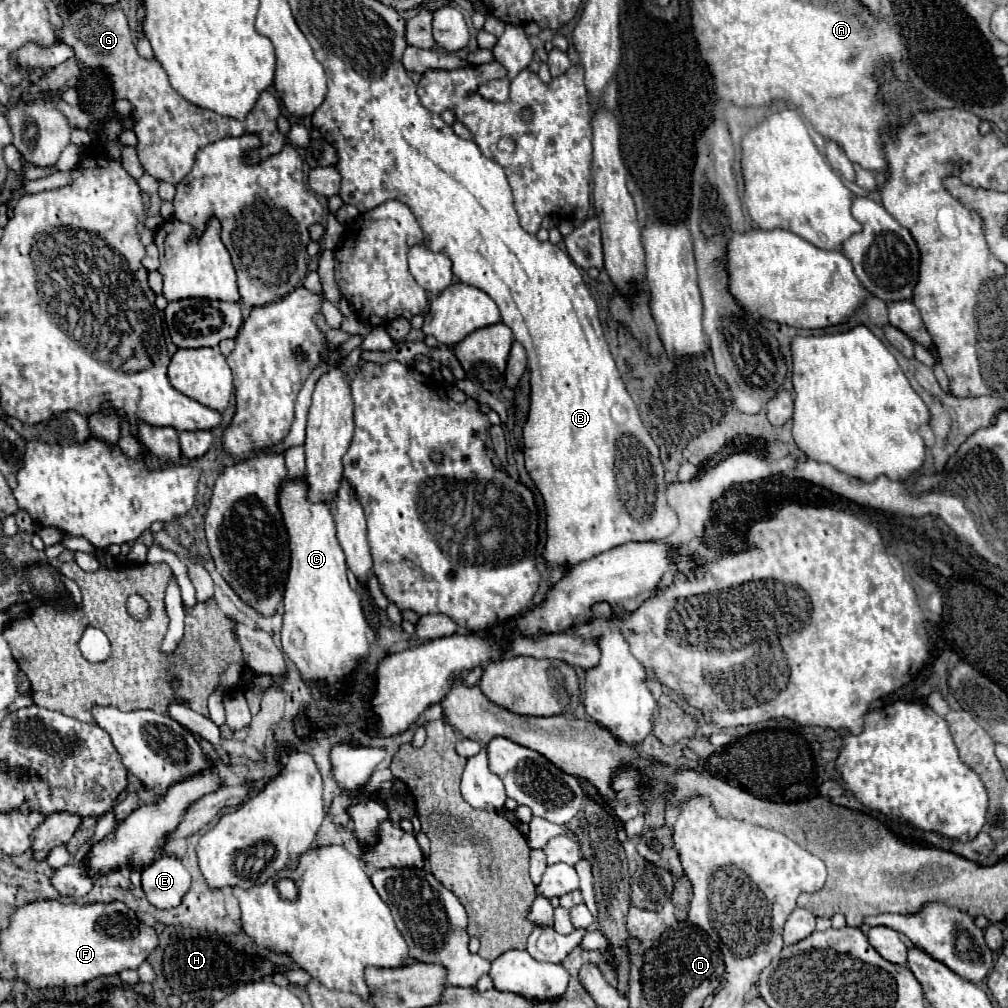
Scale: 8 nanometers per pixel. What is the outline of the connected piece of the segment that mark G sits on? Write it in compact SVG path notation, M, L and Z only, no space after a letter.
M81 6L81 10L71 14L69 22L65 22L65 34L61 34L61 42L73 46L81 66L107 70L113 80L115 100L127 98L133 104L133 130L139 138L137 154L145 172L157 180L171 184L181 182L191 172L197 150L227 136L257 134L269 154L277 154L285 146L285 136L277 130L279 102L273 94L263 92L245 120L227 118L213 110L191 104L171 86L167 72L157 60L145 60L137 54L129 36L127 18L117 6Z

